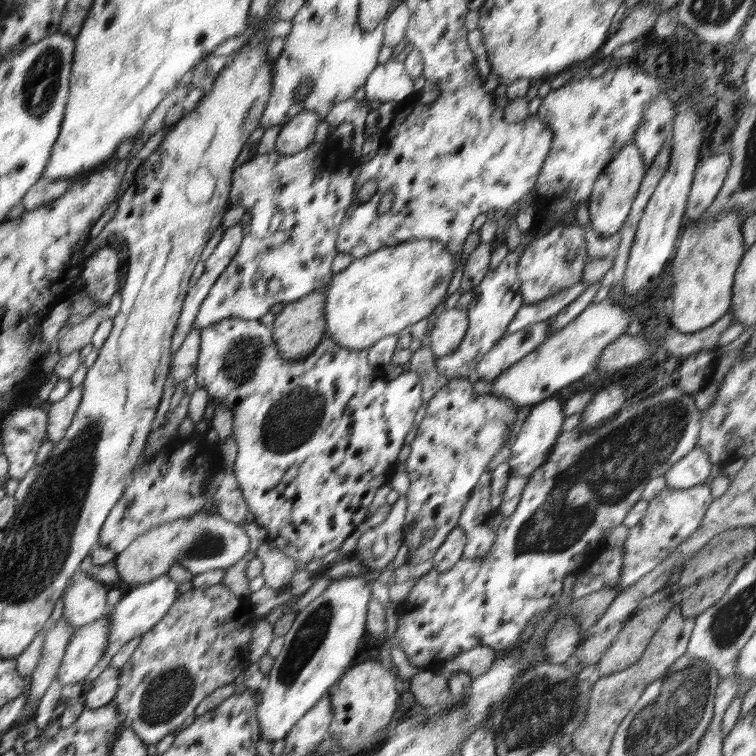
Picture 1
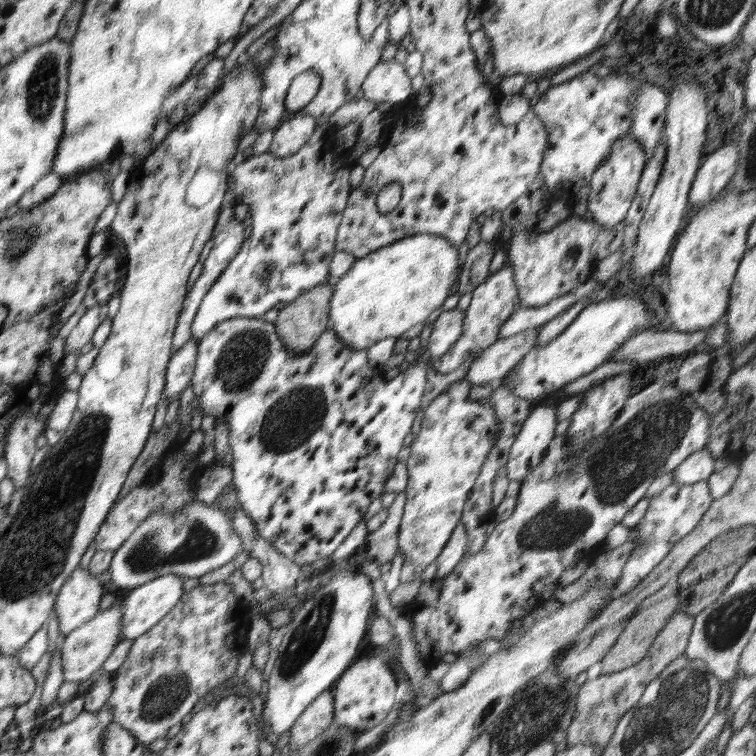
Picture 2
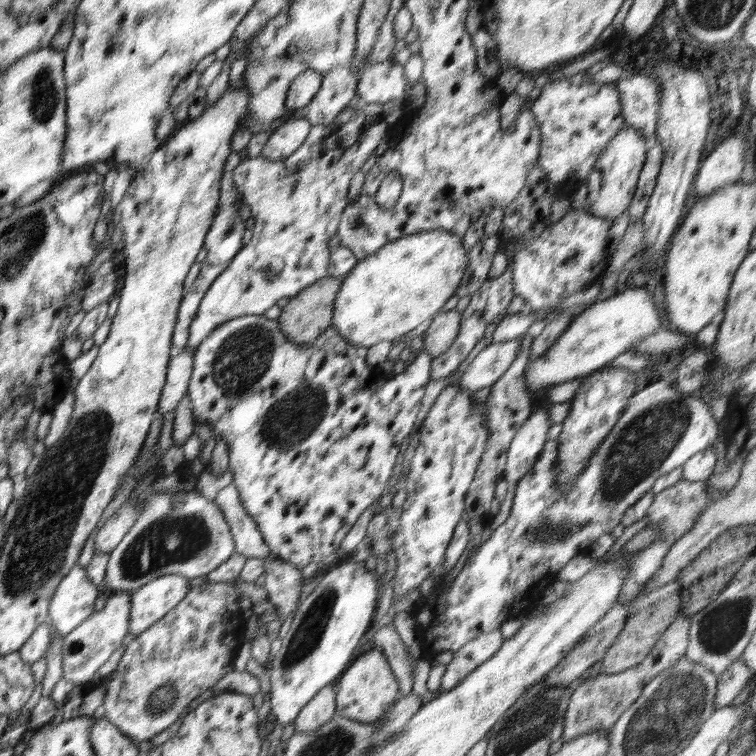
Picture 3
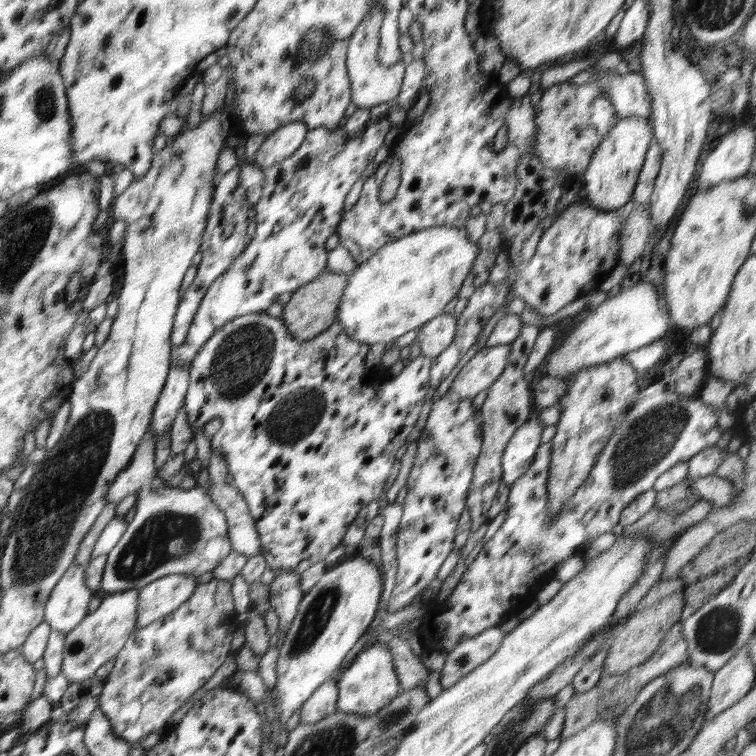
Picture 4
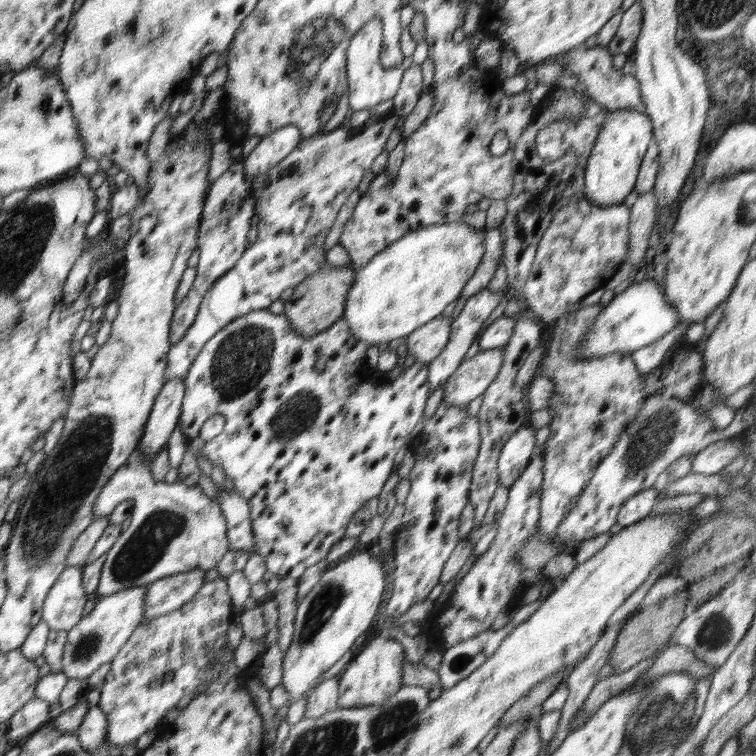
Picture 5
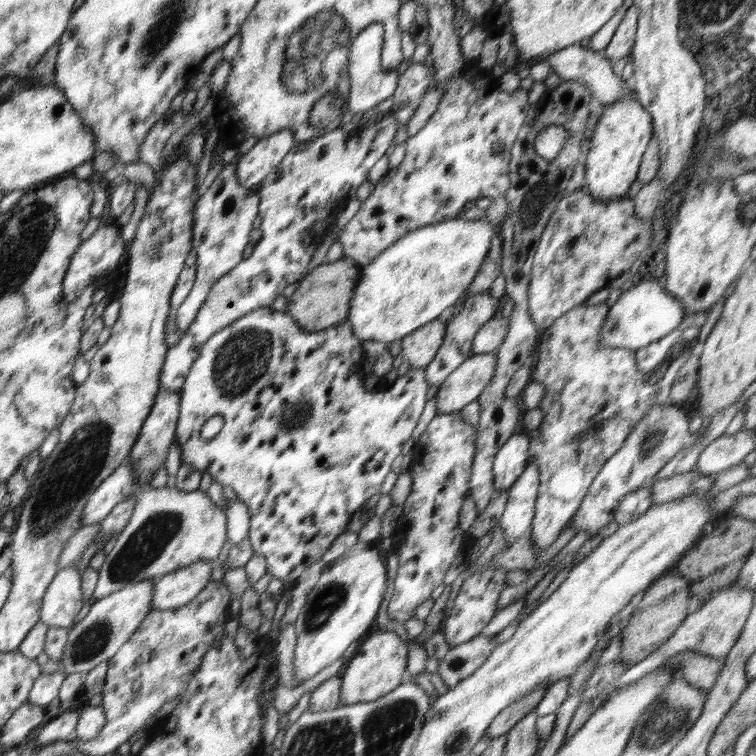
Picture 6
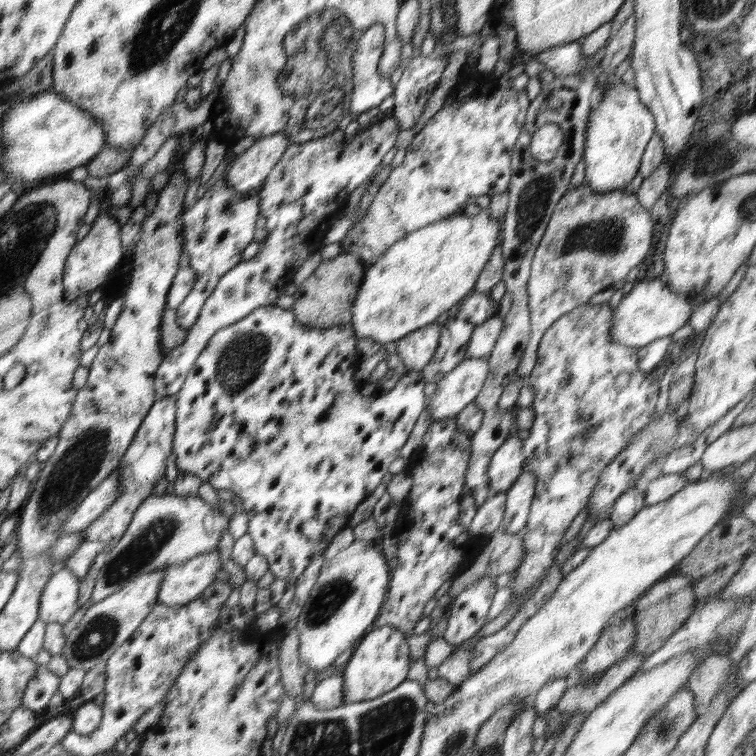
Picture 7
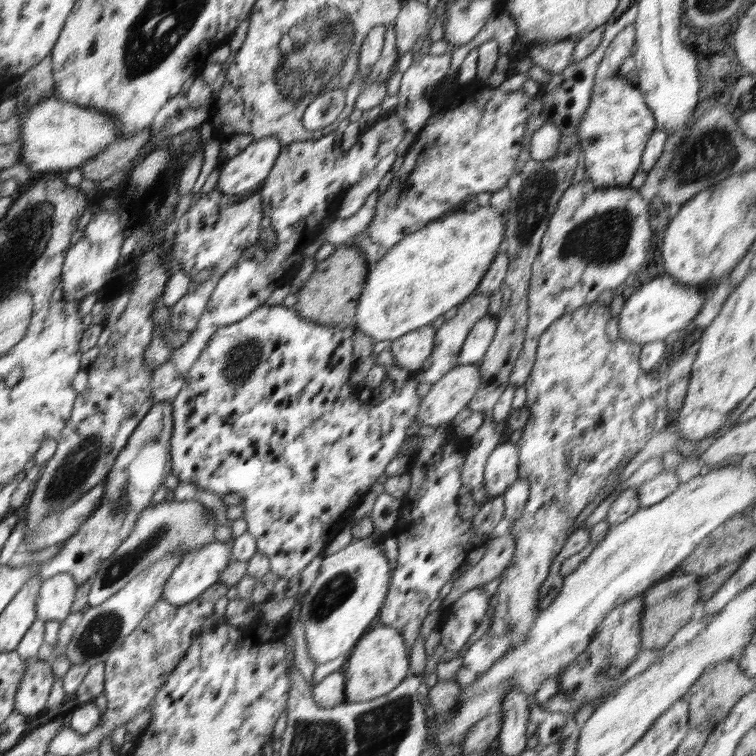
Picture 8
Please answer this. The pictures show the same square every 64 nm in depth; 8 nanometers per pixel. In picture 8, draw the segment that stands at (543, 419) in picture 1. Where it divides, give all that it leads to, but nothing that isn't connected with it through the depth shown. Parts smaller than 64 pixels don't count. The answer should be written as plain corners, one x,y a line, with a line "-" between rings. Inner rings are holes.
506,440
489,454
485,464
485,499
496,498
518,478
519,452
516,444

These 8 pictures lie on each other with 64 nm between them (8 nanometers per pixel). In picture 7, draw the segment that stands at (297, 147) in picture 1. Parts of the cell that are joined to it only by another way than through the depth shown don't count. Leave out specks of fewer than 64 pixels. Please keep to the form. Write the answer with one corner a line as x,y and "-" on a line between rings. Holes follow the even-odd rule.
284,133
258,139
246,152
233,157
225,176
228,187
242,194
262,186
266,177
290,146

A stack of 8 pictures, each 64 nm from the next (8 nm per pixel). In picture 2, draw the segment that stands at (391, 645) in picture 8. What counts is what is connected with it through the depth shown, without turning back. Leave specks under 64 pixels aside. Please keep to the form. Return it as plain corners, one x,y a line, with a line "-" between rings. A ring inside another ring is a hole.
379,650
375,651
375,656
357,659
332,687
333,720
339,727
352,729
354,734
360,736
378,726
394,708
397,702
394,698
397,683
394,672
388,668
384,660
385,656

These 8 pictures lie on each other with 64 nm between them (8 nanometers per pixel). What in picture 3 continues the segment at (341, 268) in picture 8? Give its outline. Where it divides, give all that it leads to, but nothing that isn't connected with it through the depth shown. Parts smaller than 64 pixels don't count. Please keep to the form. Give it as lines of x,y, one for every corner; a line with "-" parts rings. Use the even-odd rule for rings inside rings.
326,275
290,299
278,318
281,331
289,341
297,345
314,344
316,338
331,325
335,298
342,283
339,278

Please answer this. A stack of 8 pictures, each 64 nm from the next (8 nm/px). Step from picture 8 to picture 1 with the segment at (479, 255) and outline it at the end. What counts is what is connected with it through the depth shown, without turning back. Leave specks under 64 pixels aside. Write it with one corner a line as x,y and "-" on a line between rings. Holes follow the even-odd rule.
414,239
394,247
386,247
368,256
354,259
344,271
333,275
325,292
325,332
341,347
352,350
370,348
384,336
400,334
405,328
430,316
434,308
446,298
446,290
453,276
453,255
437,240

